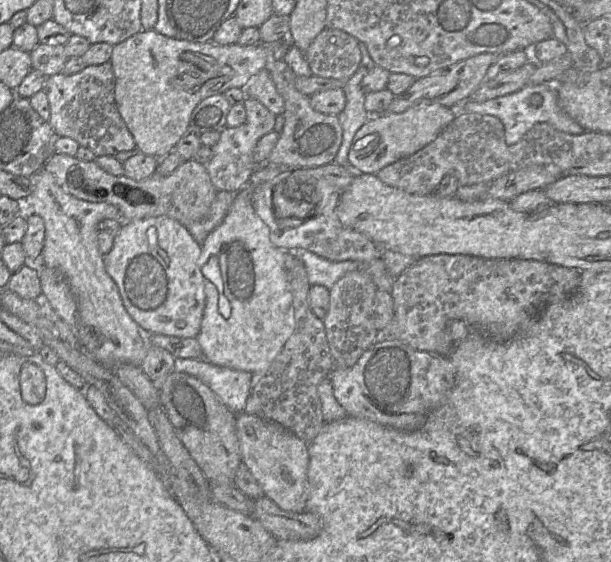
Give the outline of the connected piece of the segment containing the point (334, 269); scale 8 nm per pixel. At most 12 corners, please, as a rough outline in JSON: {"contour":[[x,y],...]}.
{"contour":[[303,249],[310,285],[330,290],[345,274],[360,268],[352,260],[330,261]]}

